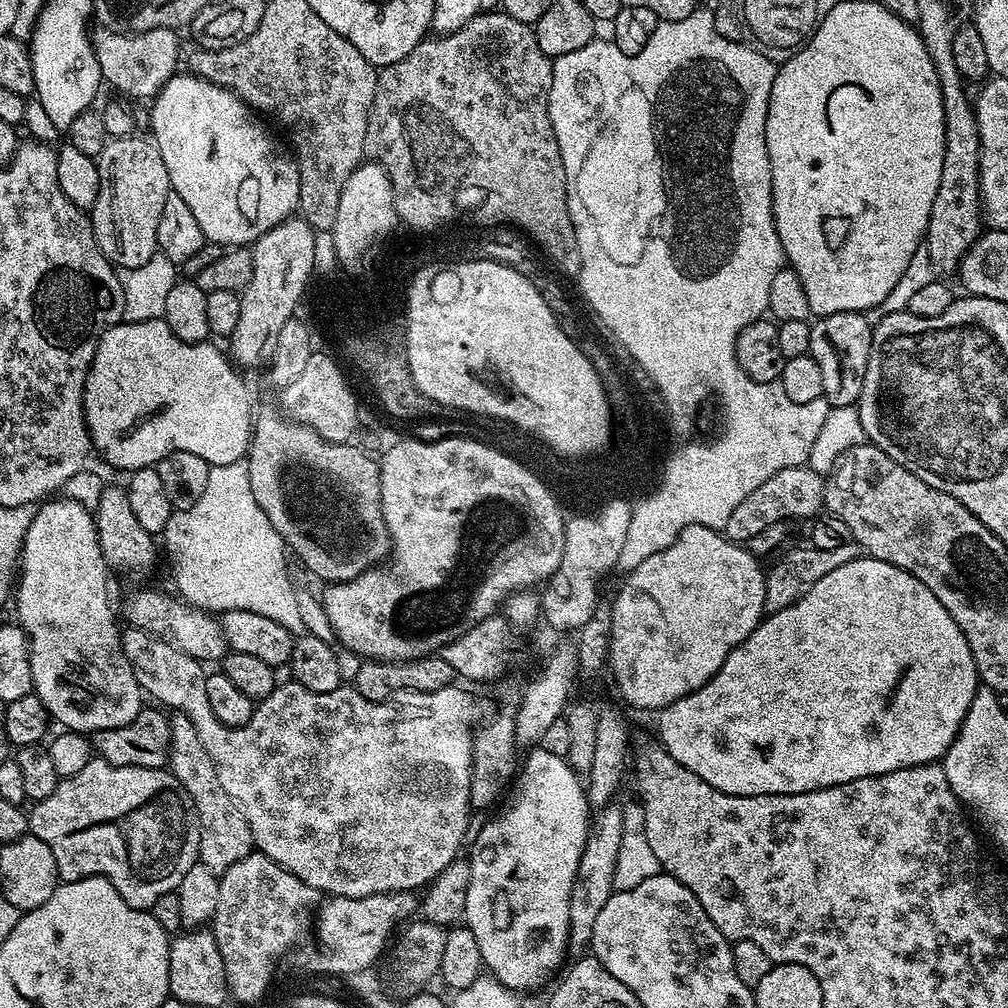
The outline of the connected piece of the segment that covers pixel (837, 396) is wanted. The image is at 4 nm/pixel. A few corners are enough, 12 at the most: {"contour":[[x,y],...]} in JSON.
{"contour":[[832,312],[812,324],[831,407],[859,401],[873,325],[862,312]]}

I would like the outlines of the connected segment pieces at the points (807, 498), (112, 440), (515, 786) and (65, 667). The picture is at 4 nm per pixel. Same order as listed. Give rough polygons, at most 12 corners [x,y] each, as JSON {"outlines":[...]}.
{"outlines":[[[778,470],[746,494],[722,530],[746,542],[779,520],[824,508],[825,477]],[[165,320],[96,341],[92,447],[124,474],[166,454],[239,464],[237,365]],[[538,746],[495,817],[500,976],[538,987],[570,952],[590,827],[567,759]],[[33,511],[14,588],[32,692],[69,732],[126,726],[96,517]]]}

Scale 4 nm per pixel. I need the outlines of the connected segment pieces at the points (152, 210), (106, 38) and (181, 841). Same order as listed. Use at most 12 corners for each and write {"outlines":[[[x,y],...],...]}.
{"outlines":[[[109,139],[90,219],[120,270],[158,252],[170,194],[155,143]],[[177,29],[91,33],[100,79],[136,102],[177,75]],[[94,758],[31,807],[61,881],[151,909],[200,858],[167,767]]]}

